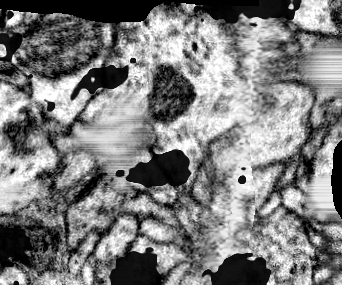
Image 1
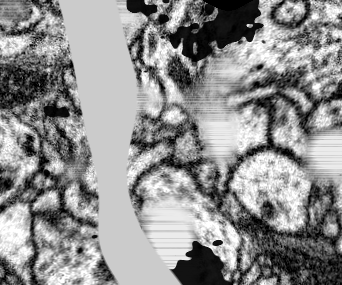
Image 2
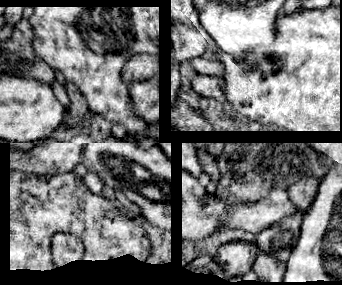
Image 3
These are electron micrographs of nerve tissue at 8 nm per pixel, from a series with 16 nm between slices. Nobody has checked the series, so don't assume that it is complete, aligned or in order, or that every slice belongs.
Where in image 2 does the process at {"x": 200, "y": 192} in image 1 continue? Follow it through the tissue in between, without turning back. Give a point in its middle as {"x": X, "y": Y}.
{"x": 205, "y": 170}

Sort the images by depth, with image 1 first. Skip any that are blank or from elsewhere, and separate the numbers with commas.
1, 2, 3

